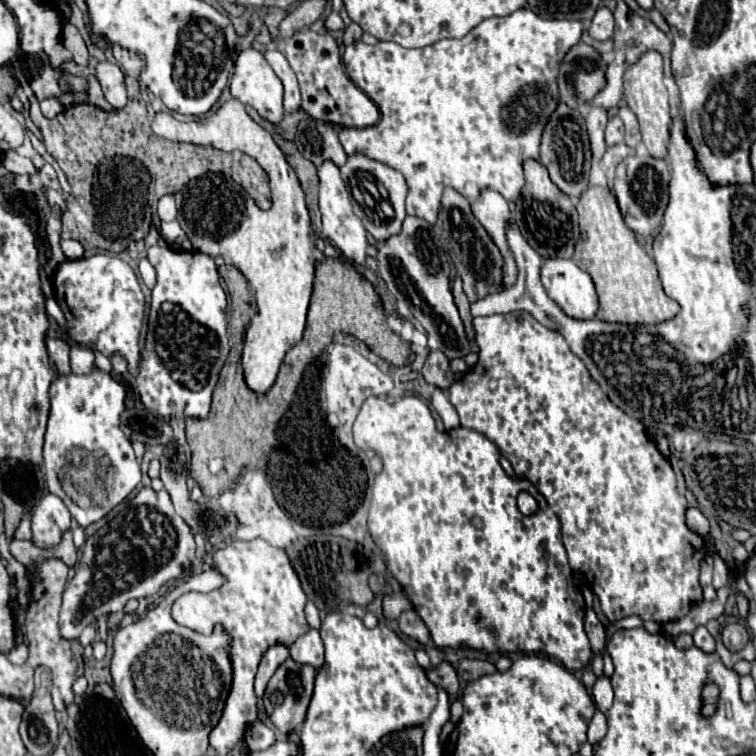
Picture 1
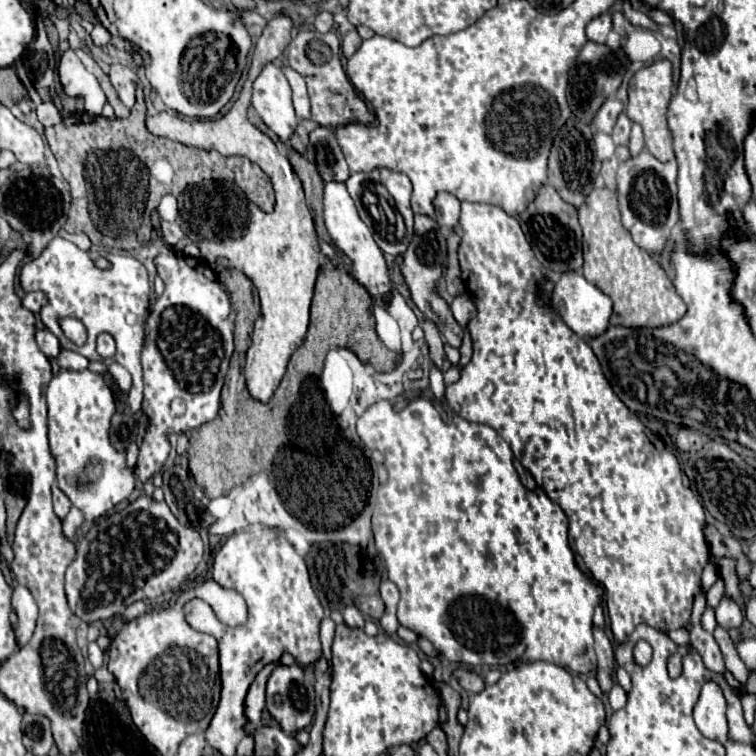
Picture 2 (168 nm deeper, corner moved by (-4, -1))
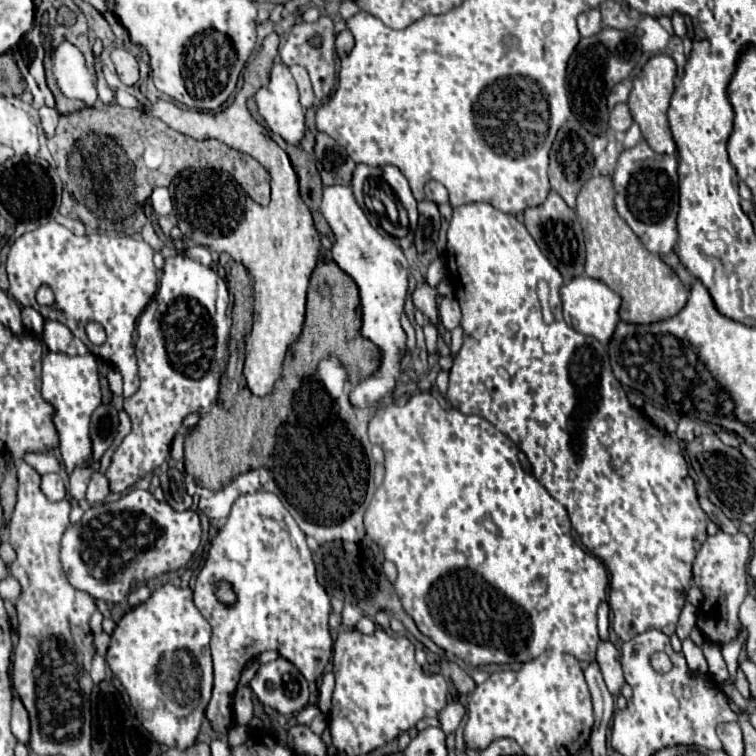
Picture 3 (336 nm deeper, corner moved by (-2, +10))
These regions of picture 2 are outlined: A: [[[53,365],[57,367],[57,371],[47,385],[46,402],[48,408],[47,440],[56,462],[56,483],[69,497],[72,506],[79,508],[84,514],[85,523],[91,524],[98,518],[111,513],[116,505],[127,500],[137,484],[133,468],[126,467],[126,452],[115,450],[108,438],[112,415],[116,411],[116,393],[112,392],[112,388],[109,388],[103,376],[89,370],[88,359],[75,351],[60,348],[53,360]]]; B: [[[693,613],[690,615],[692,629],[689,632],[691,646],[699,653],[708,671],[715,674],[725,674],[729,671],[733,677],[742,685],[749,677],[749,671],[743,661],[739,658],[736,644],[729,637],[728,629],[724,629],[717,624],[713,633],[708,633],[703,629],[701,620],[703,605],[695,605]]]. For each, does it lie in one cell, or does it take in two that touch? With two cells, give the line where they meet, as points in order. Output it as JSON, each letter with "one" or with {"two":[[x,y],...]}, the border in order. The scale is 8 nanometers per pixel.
{"A":{"two":[[88,368],[82,370],[57,369]]},"B":{"two":[[712,634],[722,655],[726,670]]}}

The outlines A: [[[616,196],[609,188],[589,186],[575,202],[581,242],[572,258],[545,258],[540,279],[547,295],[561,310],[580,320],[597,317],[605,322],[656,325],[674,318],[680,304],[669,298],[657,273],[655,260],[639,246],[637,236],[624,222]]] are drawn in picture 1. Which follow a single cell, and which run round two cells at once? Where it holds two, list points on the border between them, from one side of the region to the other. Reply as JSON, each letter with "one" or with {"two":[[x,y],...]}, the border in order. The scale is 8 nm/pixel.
{"A":{"two":[[572,258],[592,279],[598,304],[596,316]]}}

